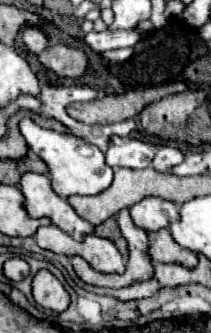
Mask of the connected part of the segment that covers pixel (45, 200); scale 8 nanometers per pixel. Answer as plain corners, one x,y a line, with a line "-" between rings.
31,171
23,173
19,185
25,197
23,207
29,217
49,217
61,231
71,235
75,241
83,241
87,235
93,233
93,225
81,219
69,205
69,201
65,197
59,197
51,189
51,181
47,175

